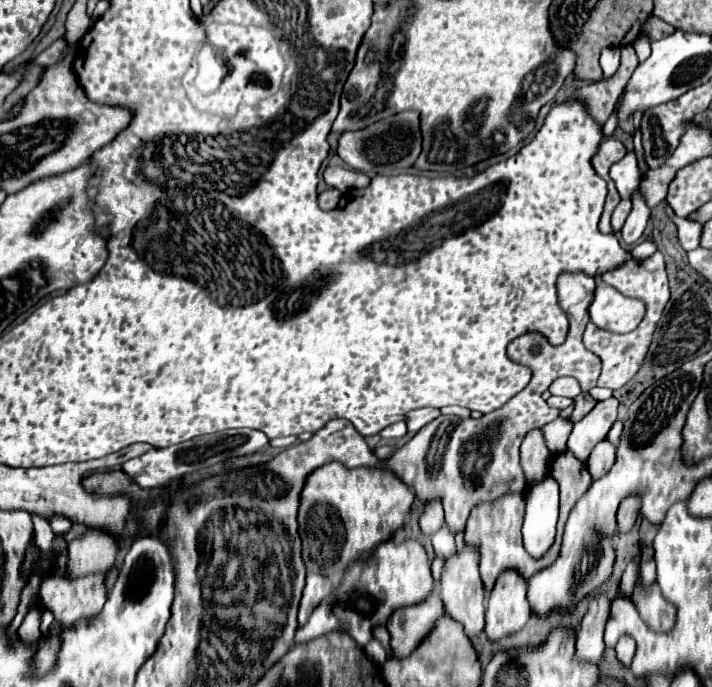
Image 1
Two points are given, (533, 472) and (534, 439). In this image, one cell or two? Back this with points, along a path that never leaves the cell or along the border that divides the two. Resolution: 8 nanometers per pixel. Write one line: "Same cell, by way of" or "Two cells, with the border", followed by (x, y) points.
Same cell, by way of (534, 469)

